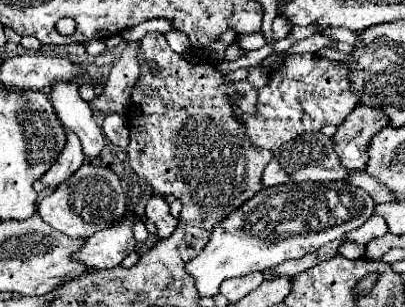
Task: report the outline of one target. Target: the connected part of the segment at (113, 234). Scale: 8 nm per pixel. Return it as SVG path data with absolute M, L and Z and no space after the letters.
M128 209L126 219L110 229L94 233L72 259L84 263L88 269L110 269L122 263L122 259L134 251L132 235L132 209Z

